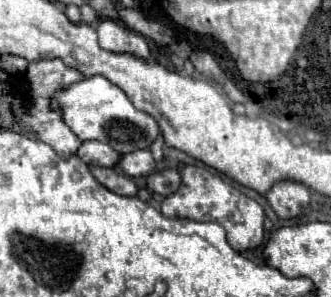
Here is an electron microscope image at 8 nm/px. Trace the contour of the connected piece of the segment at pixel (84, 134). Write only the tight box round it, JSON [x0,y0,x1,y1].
[51,76,159,154]

